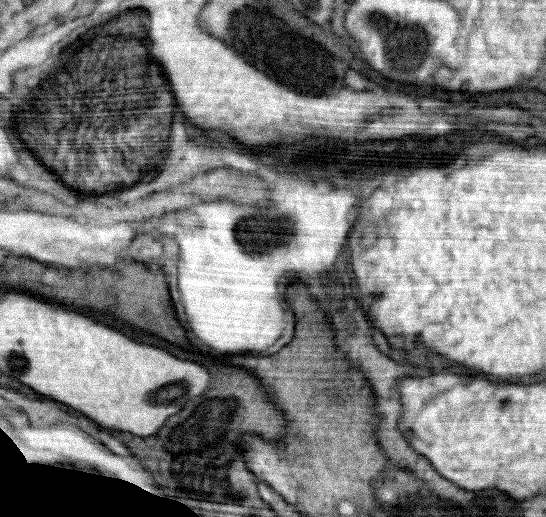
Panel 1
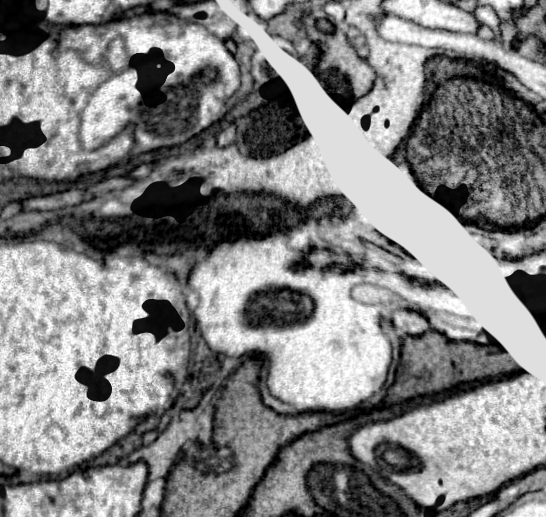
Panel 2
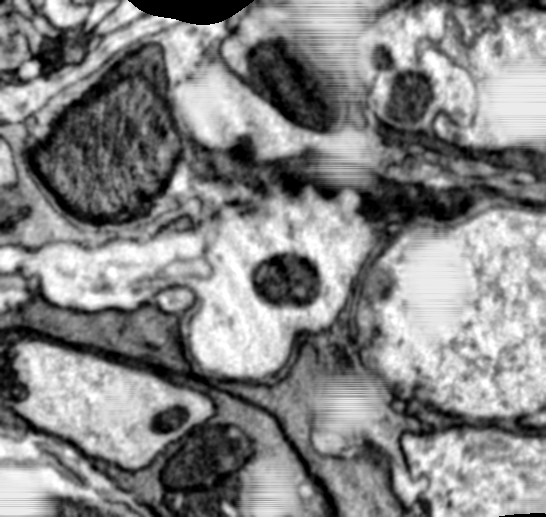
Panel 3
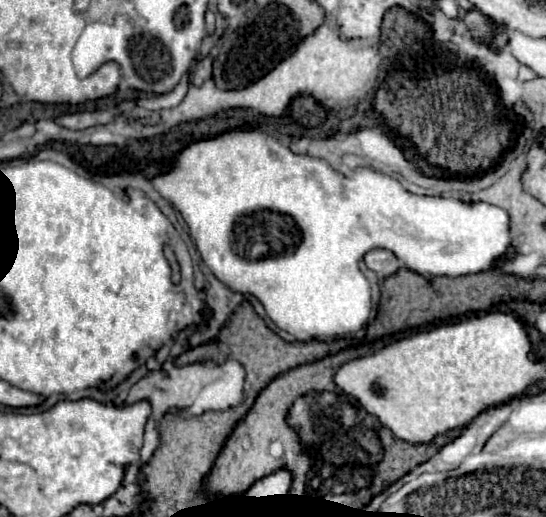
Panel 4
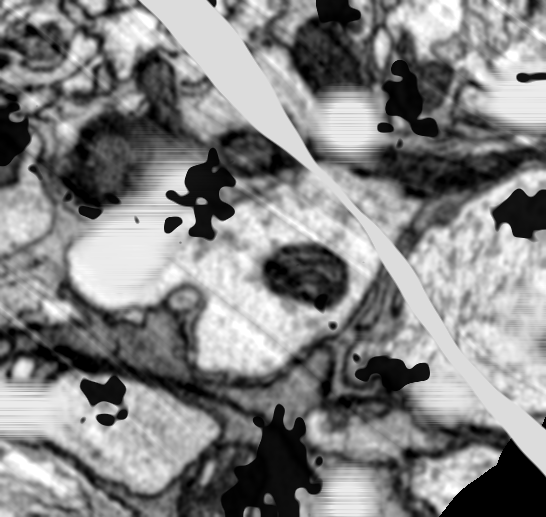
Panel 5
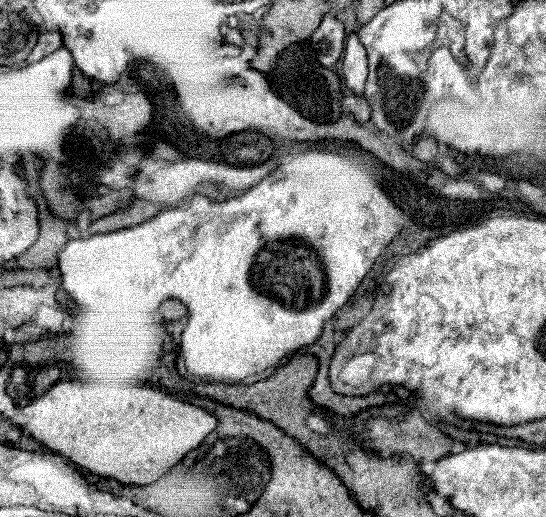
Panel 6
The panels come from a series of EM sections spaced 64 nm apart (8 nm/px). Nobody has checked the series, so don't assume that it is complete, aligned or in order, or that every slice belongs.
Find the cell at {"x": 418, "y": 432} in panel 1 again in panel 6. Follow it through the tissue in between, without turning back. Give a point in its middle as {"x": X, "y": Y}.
{"x": 535, "y": 501}

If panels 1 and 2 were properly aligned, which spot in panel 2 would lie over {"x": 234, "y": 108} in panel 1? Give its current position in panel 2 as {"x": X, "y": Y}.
{"x": 310, "y": 186}

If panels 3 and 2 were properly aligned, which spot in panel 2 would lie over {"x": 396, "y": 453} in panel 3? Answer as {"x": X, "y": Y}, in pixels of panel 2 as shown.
{"x": 148, "y": 485}

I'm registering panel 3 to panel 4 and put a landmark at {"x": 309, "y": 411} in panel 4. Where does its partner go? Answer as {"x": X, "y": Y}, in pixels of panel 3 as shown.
{"x": 240, "y": 446}

